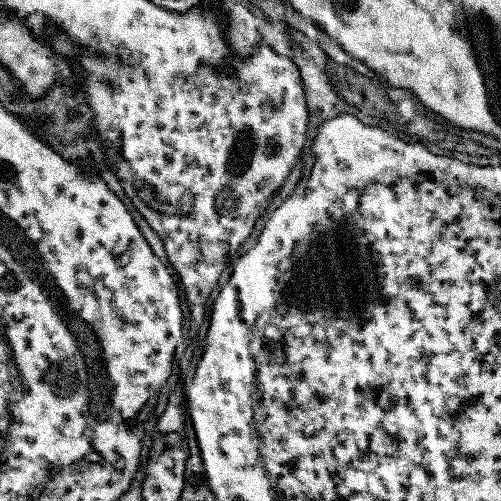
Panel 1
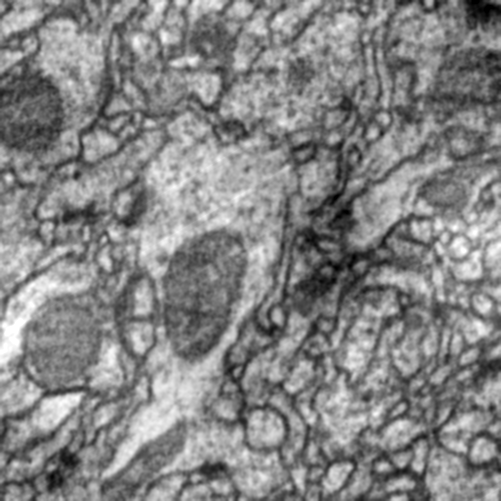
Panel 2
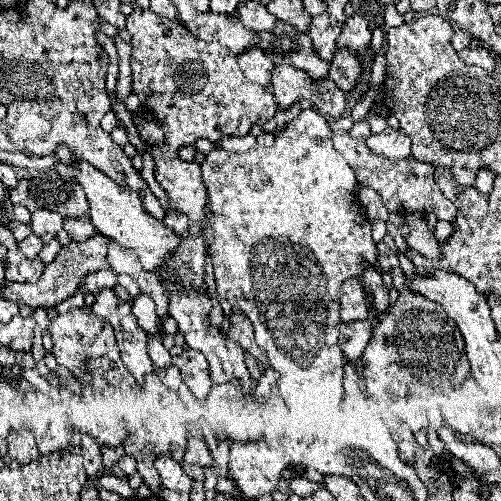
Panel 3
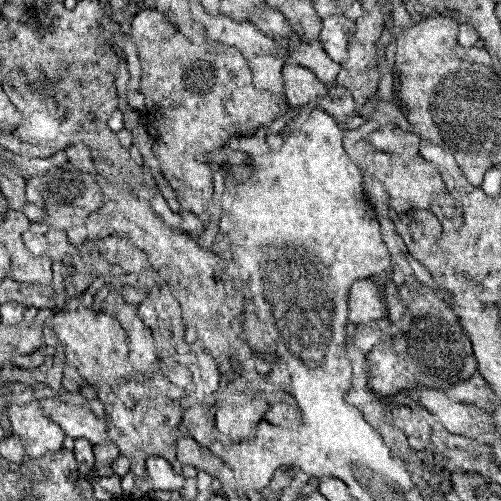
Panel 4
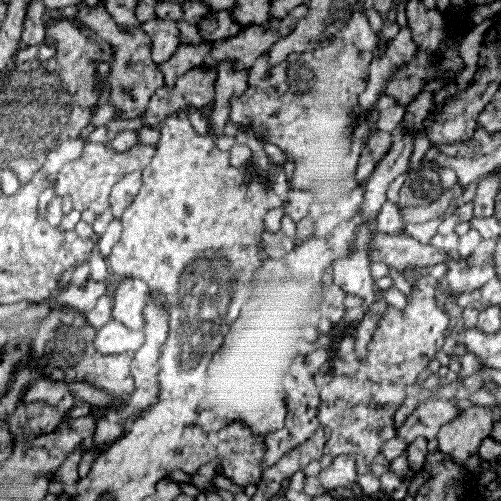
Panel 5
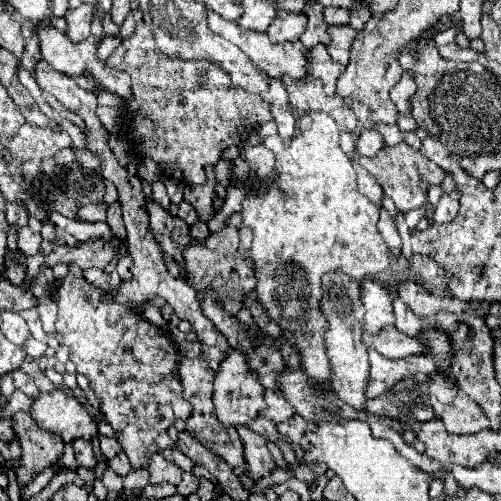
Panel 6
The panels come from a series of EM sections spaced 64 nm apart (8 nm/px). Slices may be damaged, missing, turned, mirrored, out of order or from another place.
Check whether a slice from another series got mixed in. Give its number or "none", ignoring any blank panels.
1

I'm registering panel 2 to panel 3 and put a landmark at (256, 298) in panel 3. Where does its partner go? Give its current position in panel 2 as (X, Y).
(236, 297)

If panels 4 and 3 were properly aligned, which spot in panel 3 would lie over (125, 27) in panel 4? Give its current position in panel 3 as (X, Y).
(117, 28)

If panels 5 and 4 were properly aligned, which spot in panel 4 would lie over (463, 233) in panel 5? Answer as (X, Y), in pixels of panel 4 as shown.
(37, 233)

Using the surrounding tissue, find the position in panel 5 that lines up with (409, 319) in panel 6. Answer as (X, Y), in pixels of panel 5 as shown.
(91, 319)

